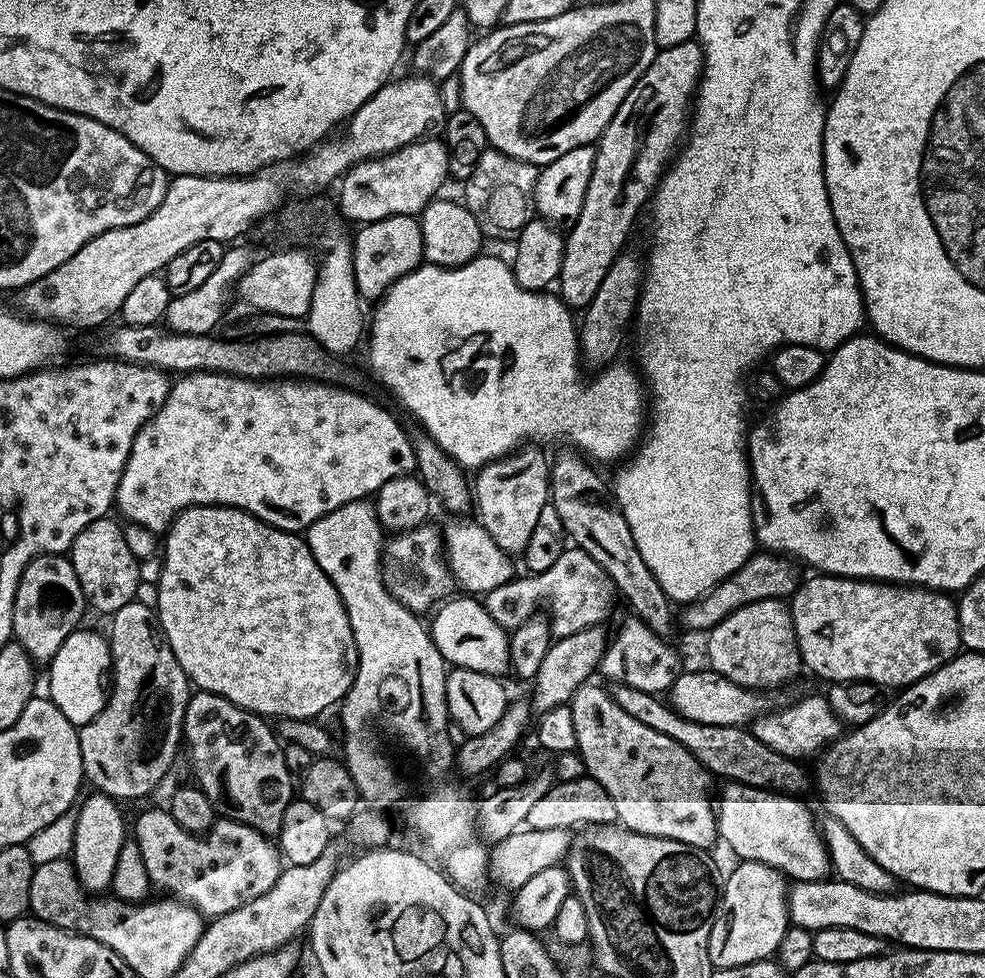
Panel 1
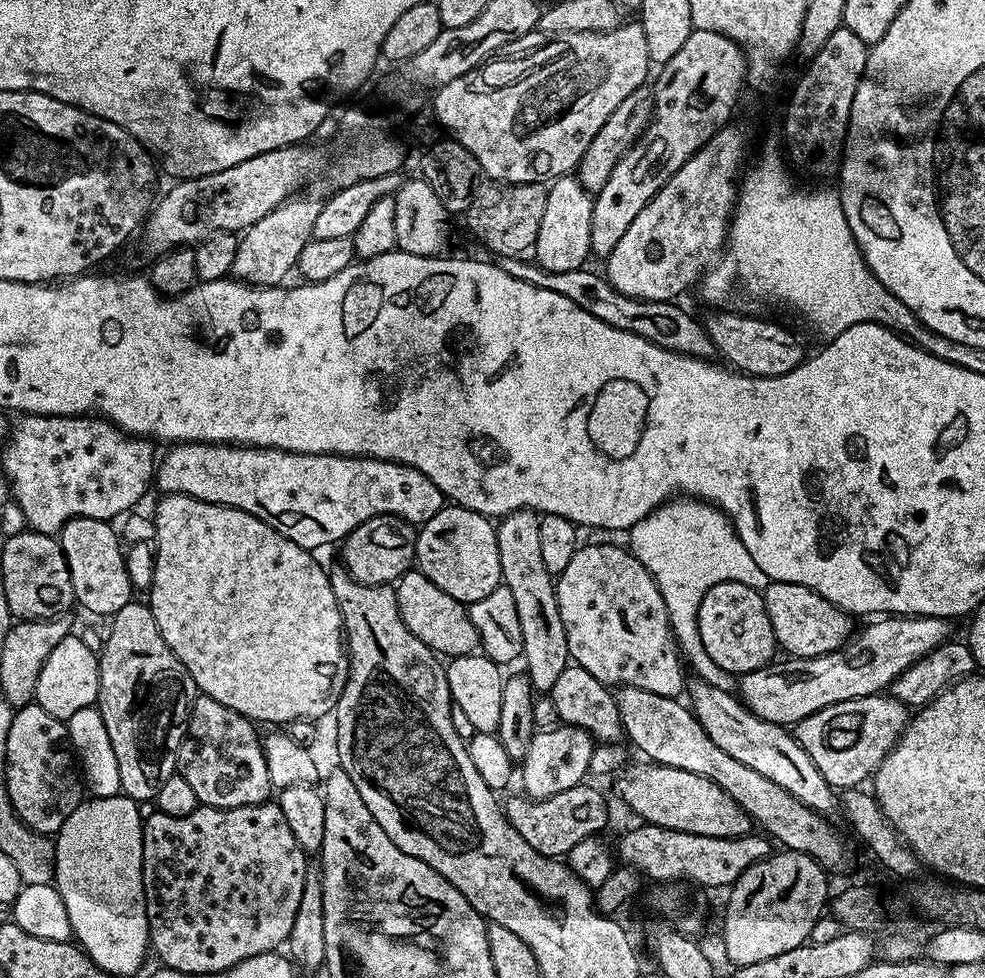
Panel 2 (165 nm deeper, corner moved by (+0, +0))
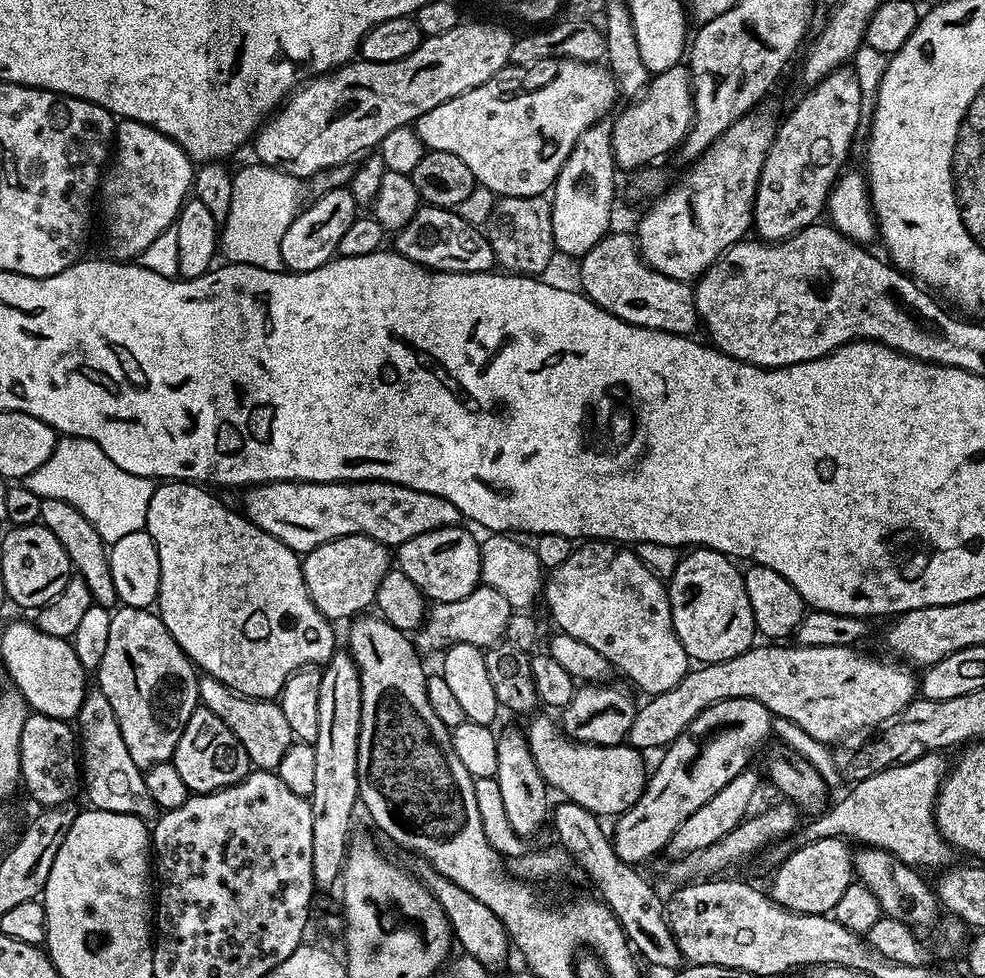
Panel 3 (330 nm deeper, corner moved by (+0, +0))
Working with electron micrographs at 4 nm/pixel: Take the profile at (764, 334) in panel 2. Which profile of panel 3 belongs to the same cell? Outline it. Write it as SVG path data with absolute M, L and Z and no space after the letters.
M609 231L586 255L579 257L580 284L585 296L602 310L622 318L636 328L673 332L675 336L695 333L700 324L696 313L696 294L691 283L675 280L654 270L640 256L635 235Z

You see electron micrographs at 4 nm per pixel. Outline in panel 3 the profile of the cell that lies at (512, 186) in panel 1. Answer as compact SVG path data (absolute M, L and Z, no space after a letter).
M547 195L542 196L501 196L495 201L496 217L492 220L492 232L487 233L492 243L492 255L495 263L505 273L517 276L539 277L552 264L552 256L557 255L554 234L552 233L552 201Z

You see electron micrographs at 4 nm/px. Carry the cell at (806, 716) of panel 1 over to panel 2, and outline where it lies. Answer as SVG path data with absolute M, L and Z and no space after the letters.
M877 694L826 706L826 710L818 710L818 714L810 714L794 725L794 735L802 750L810 756L818 772L832 788L859 788L875 773L876 767L884 761L886 754L890 754L890 750L900 741L909 719L909 709L905 708L902 702L895 700L891 694Z

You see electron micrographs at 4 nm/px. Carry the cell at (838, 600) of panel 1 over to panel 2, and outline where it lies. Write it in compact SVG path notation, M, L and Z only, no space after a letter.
M772 582L763 589L764 605L770 614L770 626L774 626L777 645L784 648L789 657L821 656L843 648L853 635L853 617L838 606L826 602L822 594L794 582Z

